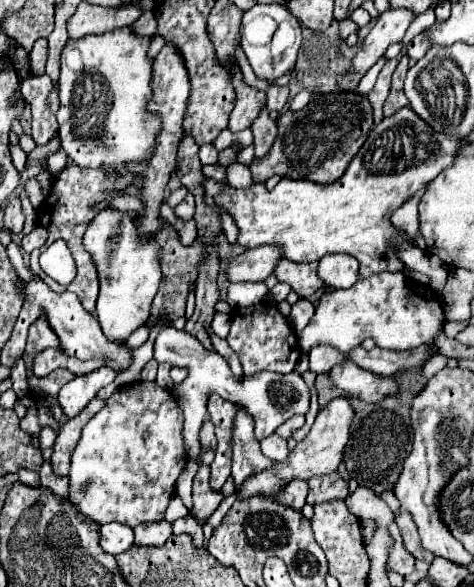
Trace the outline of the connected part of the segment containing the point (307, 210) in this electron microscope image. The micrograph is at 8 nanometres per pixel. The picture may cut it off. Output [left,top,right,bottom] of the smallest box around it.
[203,109,457,277]

